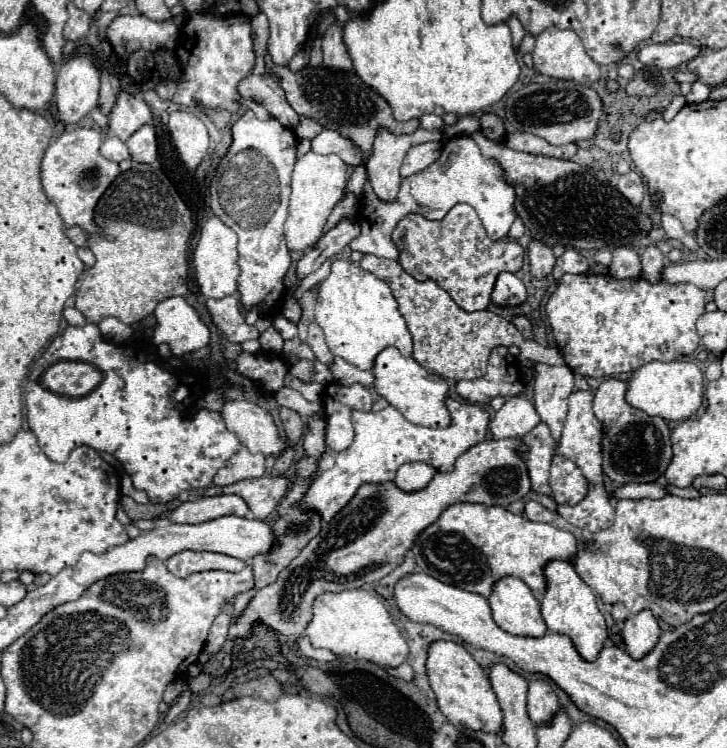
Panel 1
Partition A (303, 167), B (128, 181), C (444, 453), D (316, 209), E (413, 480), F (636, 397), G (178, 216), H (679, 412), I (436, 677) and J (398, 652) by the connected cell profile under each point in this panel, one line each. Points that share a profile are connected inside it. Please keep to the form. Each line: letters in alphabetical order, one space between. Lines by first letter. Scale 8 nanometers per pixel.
A D
B G
C
E
F H
I
J

